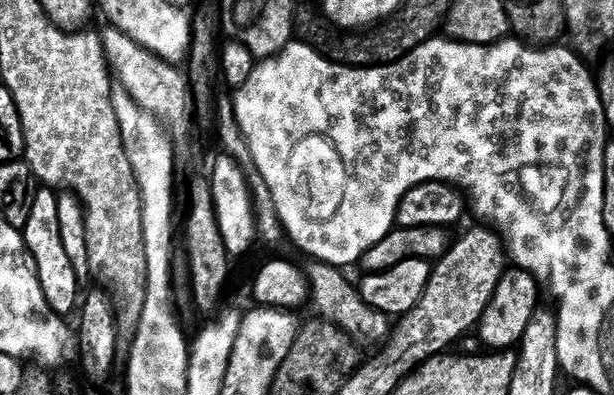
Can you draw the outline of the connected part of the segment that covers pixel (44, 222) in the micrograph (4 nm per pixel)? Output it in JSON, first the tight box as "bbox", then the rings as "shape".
{"bbox":[21,185,81,317],"shape":[[[43,185],[35,192],[35,200],[33,201],[33,209],[29,209],[29,221],[21,230],[23,240],[27,243],[27,251],[31,255],[31,259],[35,262],[35,272],[41,281],[41,289],[45,293],[45,301],[51,306],[54,314],[65,317],[66,314],[76,310],[77,304],[80,302],[81,295],[78,295],[79,283],[81,277],[73,269],[73,261],[69,261],[69,253],[65,253],[65,244],[61,241],[61,225],[57,221],[57,195],[50,186]]]}

